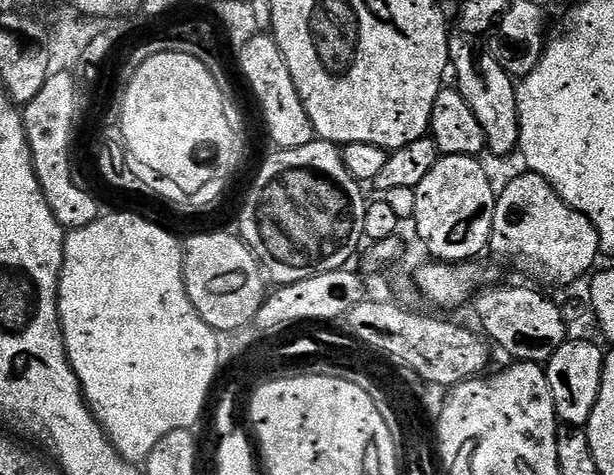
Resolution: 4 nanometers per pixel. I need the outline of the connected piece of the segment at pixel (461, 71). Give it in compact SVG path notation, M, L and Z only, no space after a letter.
M455 31L448 36L451 48L450 64L453 66L454 84L459 93L469 103L473 115L477 115L477 123L481 123L481 131L485 131L487 140L486 152L499 157L510 157L519 147L519 112L517 111L517 88L511 74L506 73L497 63L497 59L486 51L474 49L472 38L462 32Z

